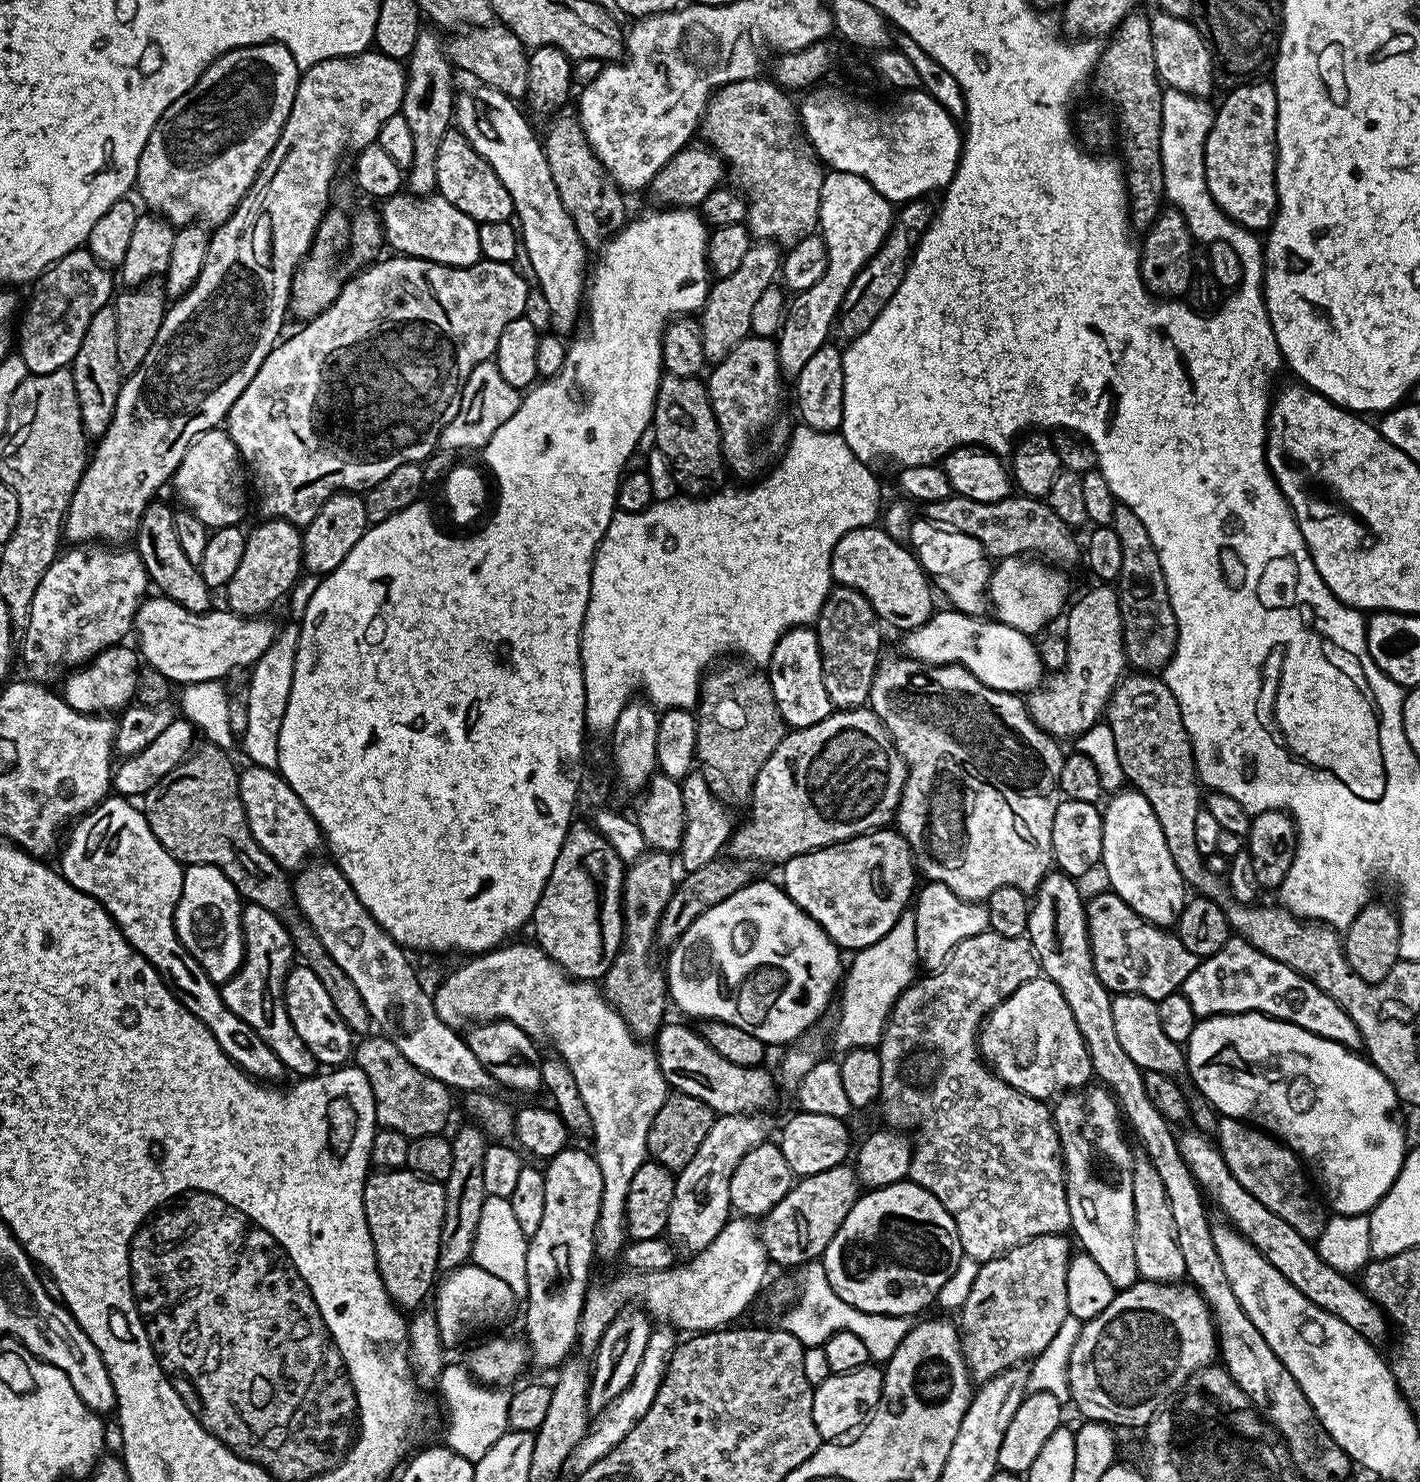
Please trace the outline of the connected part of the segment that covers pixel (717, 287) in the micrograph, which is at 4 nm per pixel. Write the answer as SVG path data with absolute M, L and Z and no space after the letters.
M756 242L746 252L745 258L739 263L738 270L734 271L734 274L717 279L709 287L708 301L698 316L705 361L719 362L722 358L726 358L726 354L730 354L730 350L734 350L738 342L742 342L750 335L754 306L767 288L774 284L781 272L781 249L772 242Z

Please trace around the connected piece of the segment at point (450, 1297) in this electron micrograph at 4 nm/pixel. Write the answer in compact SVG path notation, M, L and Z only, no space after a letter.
M471 1262L447 1273L435 1289L434 1300L435 1296L434 1311L440 1330L440 1341L448 1350L452 1350L455 1344L470 1339L475 1332L484 1332L487 1328L503 1329L500 1327L515 1314L518 1304L514 1290L510 1290L510 1286L502 1282L502 1278L494 1278L494 1274Z

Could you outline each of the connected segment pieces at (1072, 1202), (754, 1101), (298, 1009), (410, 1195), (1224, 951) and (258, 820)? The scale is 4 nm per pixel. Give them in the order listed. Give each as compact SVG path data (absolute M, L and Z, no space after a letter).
M1085 1086L1075 1091L1066 1091L1055 1101L1054 1119L1056 1121L1056 1133L1060 1139L1060 1155L1064 1162L1064 1185L1066 1186L1066 1194L1068 1195L1068 1205L1070 1206L1070 1218L1072 1219L1071 1231L1076 1232L1076 1236L1080 1239L1083 1251L1090 1258L1094 1258L1094 1262L1098 1262L1098 1270L1106 1273L1106 1278L1110 1278L1110 1282L1117 1286L1127 1286L1136 1283L1138 1279L1138 1262L1134 1262L1134 1234L1132 1231L1136 1229L1134 1226L1134 1182L1137 1177L1132 1173L1132 1148L1128 1145L1128 1140L1124 1137L1125 1125L1122 1123L1122 1113L1117 1105L1116 1097L1112 1092L1104 1086Z
M665 1023L654 1037L654 1051L669 1089L706 1102L713 1113L722 1116L760 1114L763 1108L770 1107L776 1100L778 1084L773 1073L771 1076L767 1072L767 1067L734 1066L734 1062L722 1058L714 1046L704 1041L695 1027Z
M296 962L289 968L284 983L284 1005L294 1030L298 1030L298 1038L306 1042L310 1054L314 1054L317 1065L344 1066L349 1063L354 1052L354 1033L346 1026L346 1022L342 1022L342 1014L334 1010L330 994L326 994L326 989L322 987L322 982L318 982L310 966Z
M376 1170L364 1182L364 1213L370 1238L374 1242L376 1268L380 1271L388 1295L401 1310L416 1310L424 1299L429 1299L438 1280L438 1250L442 1238L442 1222L446 1214L444 1186L439 1180L429 1180L411 1170Z
M1238 935L1229 938L1212 956L1201 959L1196 968L1190 970L1190 978L1186 978L1182 991L1186 1002L1194 1006L1197 1018L1260 1012L1353 1050L1359 1049L1362 1044L1358 1026L1354 1026L1350 1014L1346 1014L1346 1010L1342 1010L1342 1006L1338 1006L1330 994L1318 990L1312 980L1270 958Z
M255 766L243 769L240 772L240 797L258 846L262 846L262 850L266 850L266 854L270 854L281 868L299 869L312 856L311 852L322 844L322 833L316 819L308 813L298 794L294 794L279 771Z

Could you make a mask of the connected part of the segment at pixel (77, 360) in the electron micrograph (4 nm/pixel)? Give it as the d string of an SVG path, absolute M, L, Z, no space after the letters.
M115 307L98 310L98 314L90 318L90 327L82 338L82 346L78 346L78 354L72 359L70 371L74 378L74 390L78 390L78 406L82 410L85 433L89 437L99 438L110 426L122 383L118 366L118 318Z

